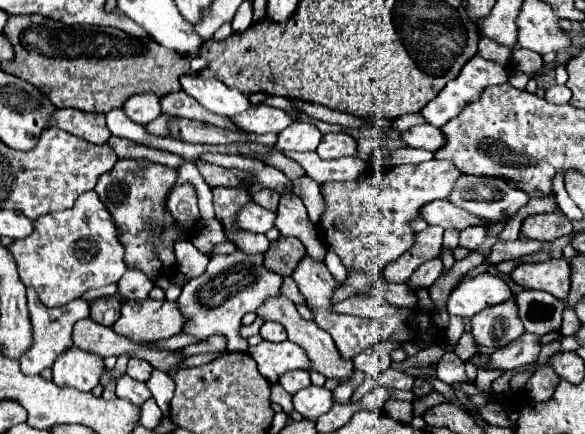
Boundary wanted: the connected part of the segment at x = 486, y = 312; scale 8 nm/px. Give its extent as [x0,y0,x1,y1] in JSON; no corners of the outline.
[471,295,523,347]

